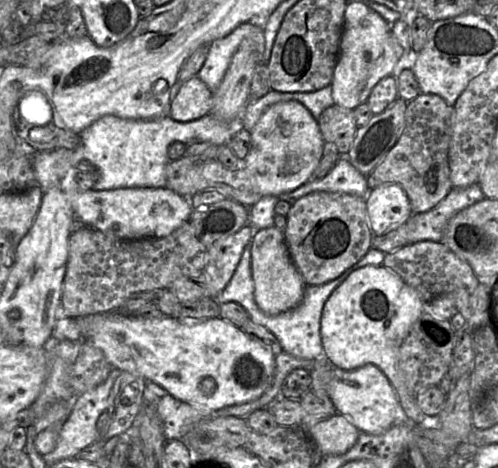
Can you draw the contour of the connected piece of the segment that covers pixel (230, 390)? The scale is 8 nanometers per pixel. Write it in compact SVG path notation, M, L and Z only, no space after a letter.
M110 312L76 318L82 329L82 340L100 349L112 367L136 374L162 386L178 400L200 410L216 411L244 404L261 397L270 387L275 372L275 355L250 338L241 328L220 316L207 320L141 318Z

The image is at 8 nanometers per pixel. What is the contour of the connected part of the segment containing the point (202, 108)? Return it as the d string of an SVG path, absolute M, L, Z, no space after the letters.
M196 75L183 82L172 100L169 117L178 122L191 122L211 114L213 92Z

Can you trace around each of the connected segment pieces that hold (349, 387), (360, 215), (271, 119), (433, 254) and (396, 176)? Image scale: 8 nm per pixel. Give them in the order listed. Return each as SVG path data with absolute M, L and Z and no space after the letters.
M373 364L354 370L332 367L329 396L337 412L347 417L361 433L382 434L398 420L407 419L388 378Z
M312 192L295 201L287 214L285 241L305 285L323 285L361 260L372 247L366 199L333 192Z
M286 101L270 106L249 132L251 148L242 161L242 168L262 196L279 196L313 179L325 142L317 120L303 104Z
M419 241L408 243L399 249L387 253L382 265L398 274L408 285L414 288L429 303L439 296L452 296L457 311L467 321L470 317L470 297L479 284L479 278L470 265L441 242Z
M420 93L409 101L401 136L368 175L369 189L394 183L405 191L413 213L433 208L453 188L448 160L452 127L453 107L439 95Z

